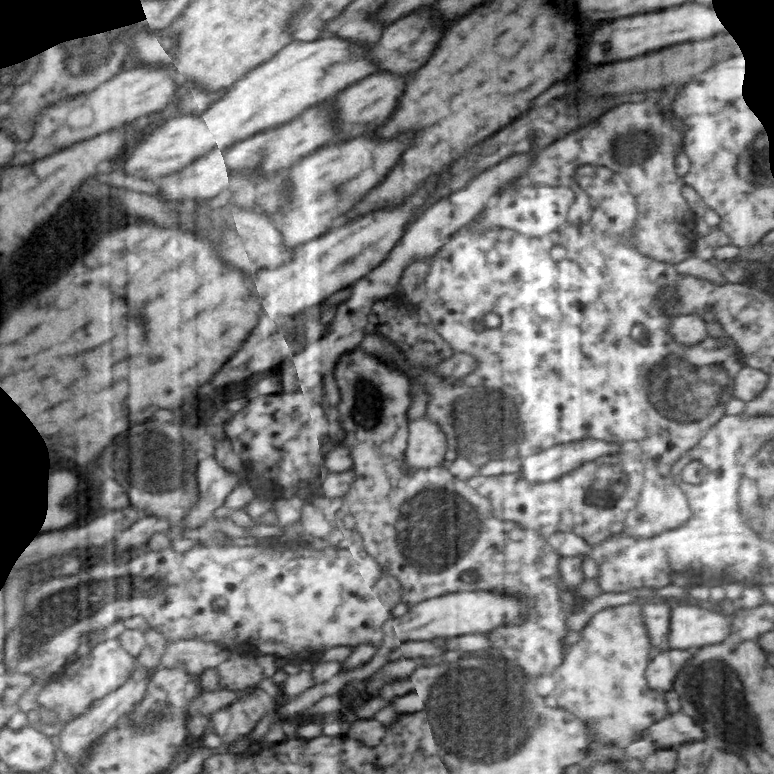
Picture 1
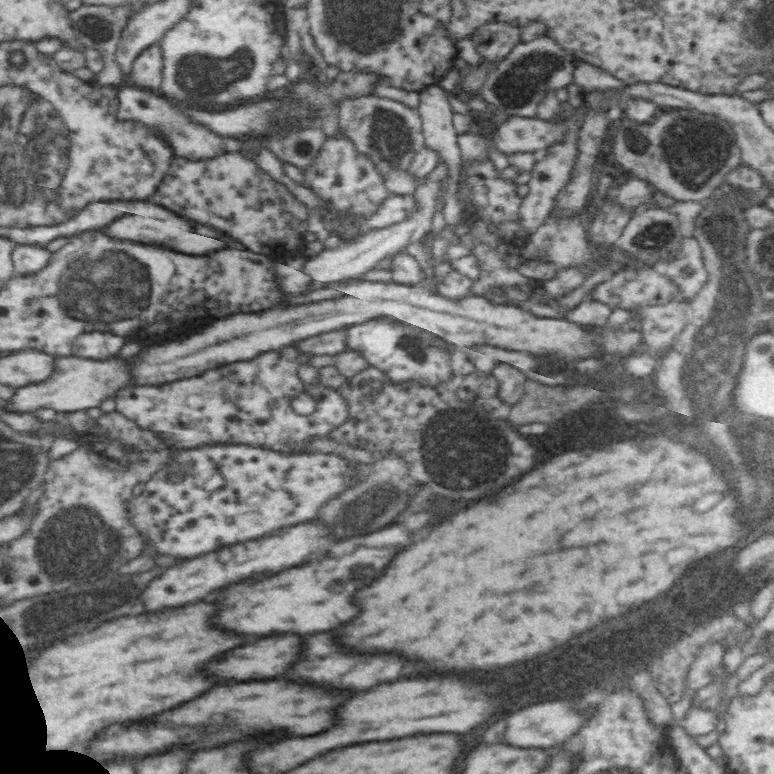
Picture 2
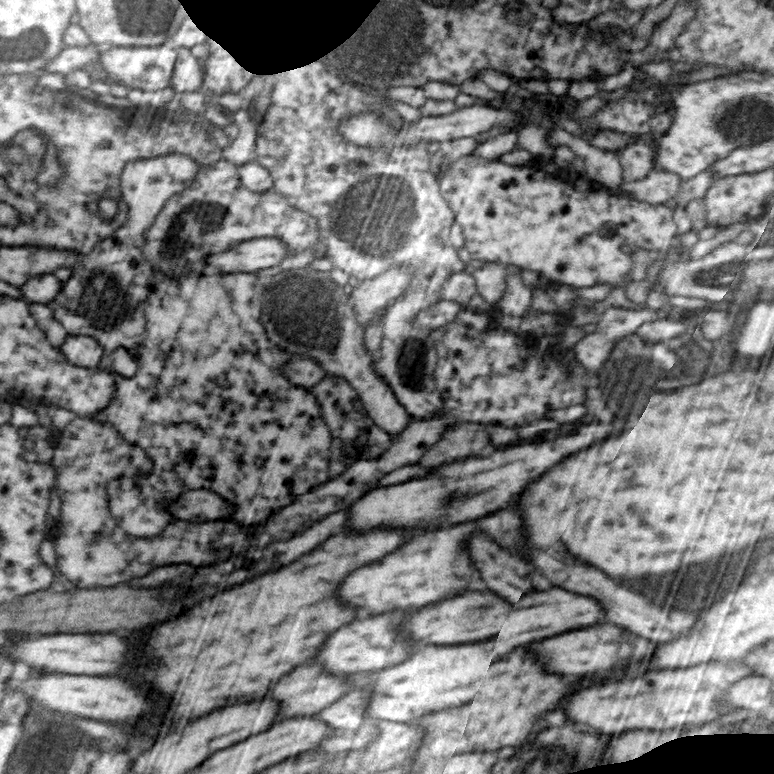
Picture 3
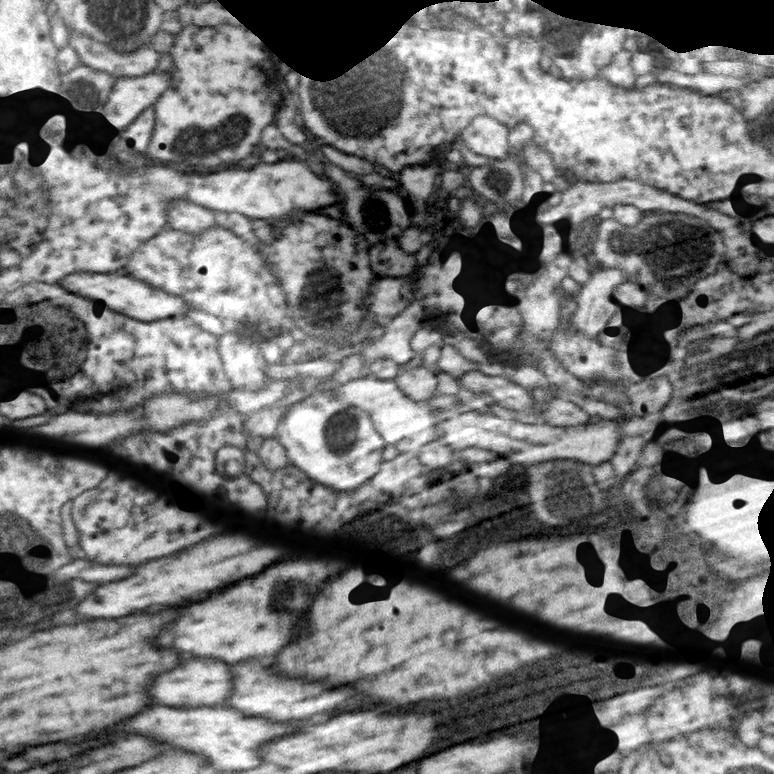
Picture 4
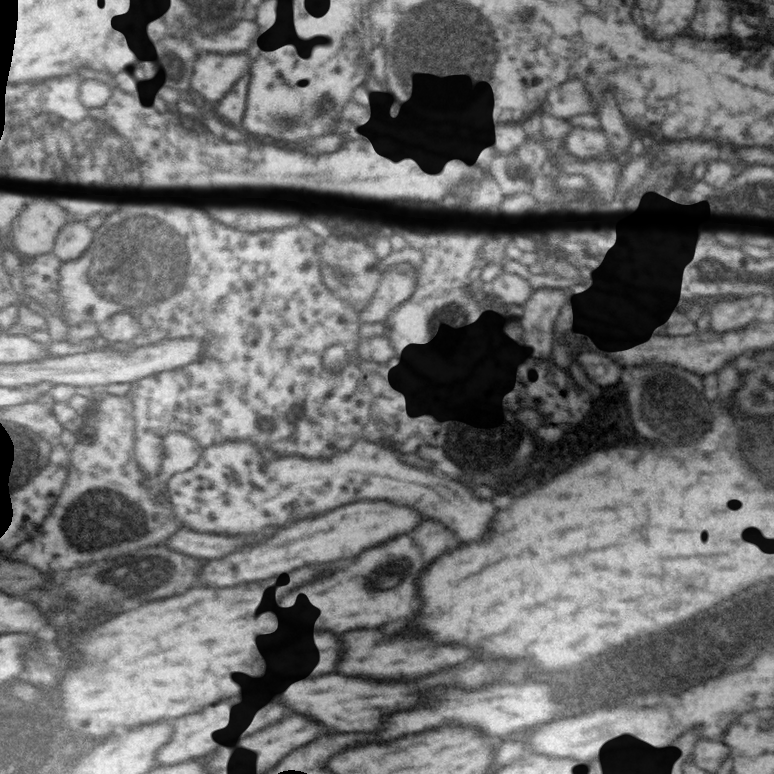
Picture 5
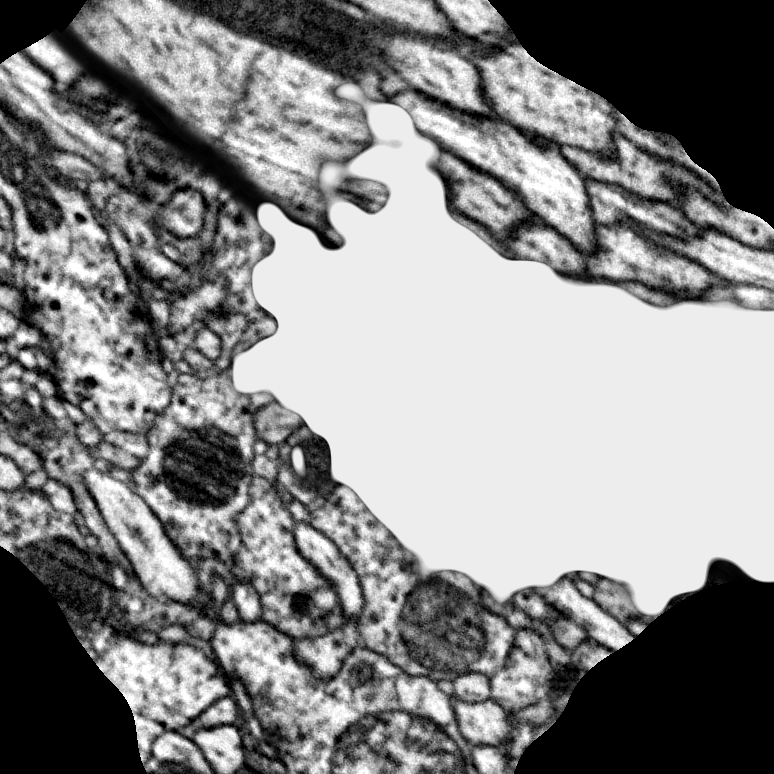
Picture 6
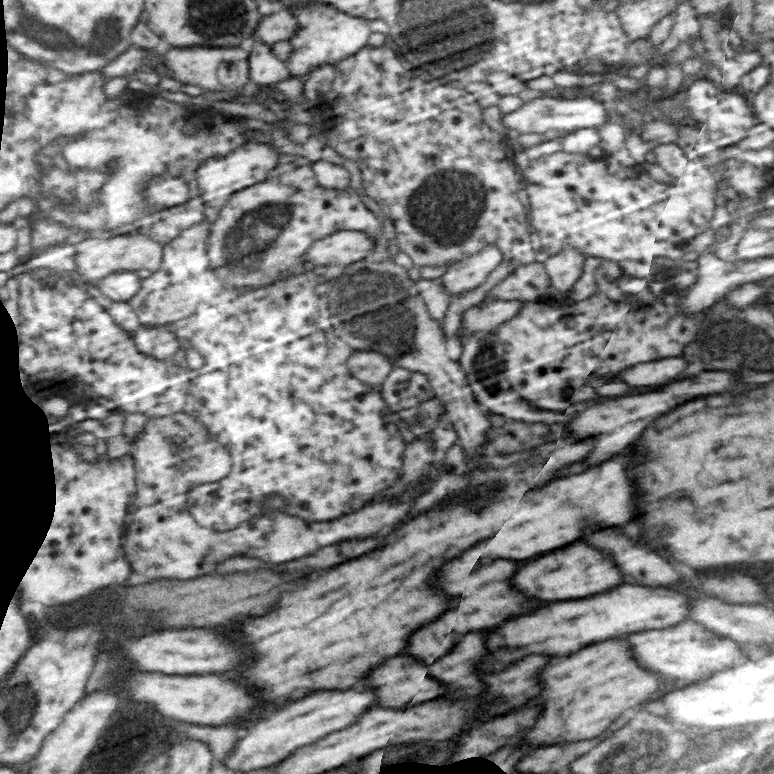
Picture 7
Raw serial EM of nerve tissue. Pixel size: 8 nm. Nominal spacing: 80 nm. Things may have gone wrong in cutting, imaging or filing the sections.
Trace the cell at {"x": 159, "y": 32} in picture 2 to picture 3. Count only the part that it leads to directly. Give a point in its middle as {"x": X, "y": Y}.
{"x": 149, "y": 70}

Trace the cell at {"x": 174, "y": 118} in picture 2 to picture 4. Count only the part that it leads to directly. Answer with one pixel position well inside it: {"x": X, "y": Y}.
{"x": 188, "y": 217}

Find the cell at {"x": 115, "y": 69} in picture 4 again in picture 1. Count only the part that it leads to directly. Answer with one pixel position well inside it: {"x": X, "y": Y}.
{"x": 660, "y": 672}

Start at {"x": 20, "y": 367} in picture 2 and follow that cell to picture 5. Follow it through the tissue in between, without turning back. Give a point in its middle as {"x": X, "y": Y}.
{"x": 6, "y": 349}

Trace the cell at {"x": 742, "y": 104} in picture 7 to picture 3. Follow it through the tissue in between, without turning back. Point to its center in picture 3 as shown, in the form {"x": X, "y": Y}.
{"x": 638, "y": 159}

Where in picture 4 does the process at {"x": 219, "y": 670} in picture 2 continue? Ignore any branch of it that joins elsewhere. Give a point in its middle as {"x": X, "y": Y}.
{"x": 202, "y": 683}

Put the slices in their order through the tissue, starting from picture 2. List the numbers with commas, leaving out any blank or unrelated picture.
2, 4, 5, 6, 1, 3, 7

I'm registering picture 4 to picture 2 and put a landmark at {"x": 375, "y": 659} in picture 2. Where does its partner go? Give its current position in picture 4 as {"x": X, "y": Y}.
{"x": 286, "y": 694}

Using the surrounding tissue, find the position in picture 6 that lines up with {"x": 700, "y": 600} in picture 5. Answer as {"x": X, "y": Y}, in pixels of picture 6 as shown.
{"x": 229, "y": 47}

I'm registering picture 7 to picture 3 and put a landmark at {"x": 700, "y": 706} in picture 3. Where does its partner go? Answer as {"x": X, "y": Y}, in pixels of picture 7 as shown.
{"x": 771, "y": 700}

